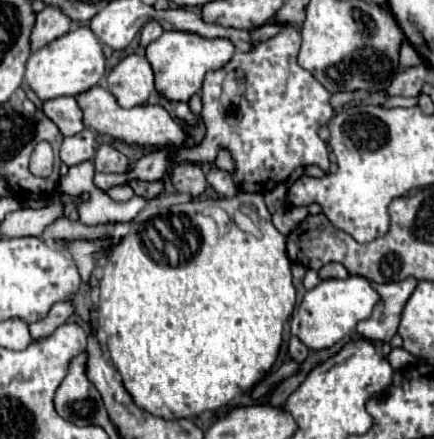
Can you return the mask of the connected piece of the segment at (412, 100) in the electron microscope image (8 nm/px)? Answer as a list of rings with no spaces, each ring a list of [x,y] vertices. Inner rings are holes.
[[[390,97],[384,107],[414,107],[418,103],[418,97]]]

